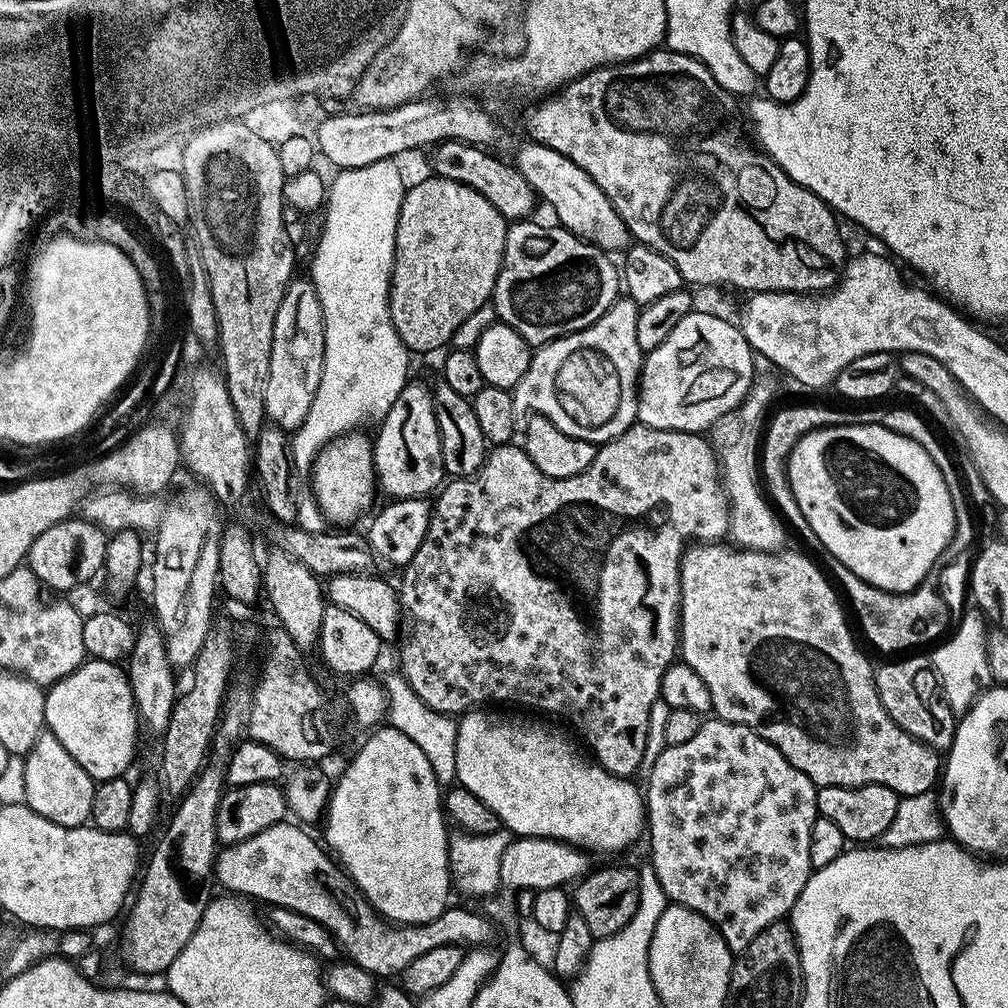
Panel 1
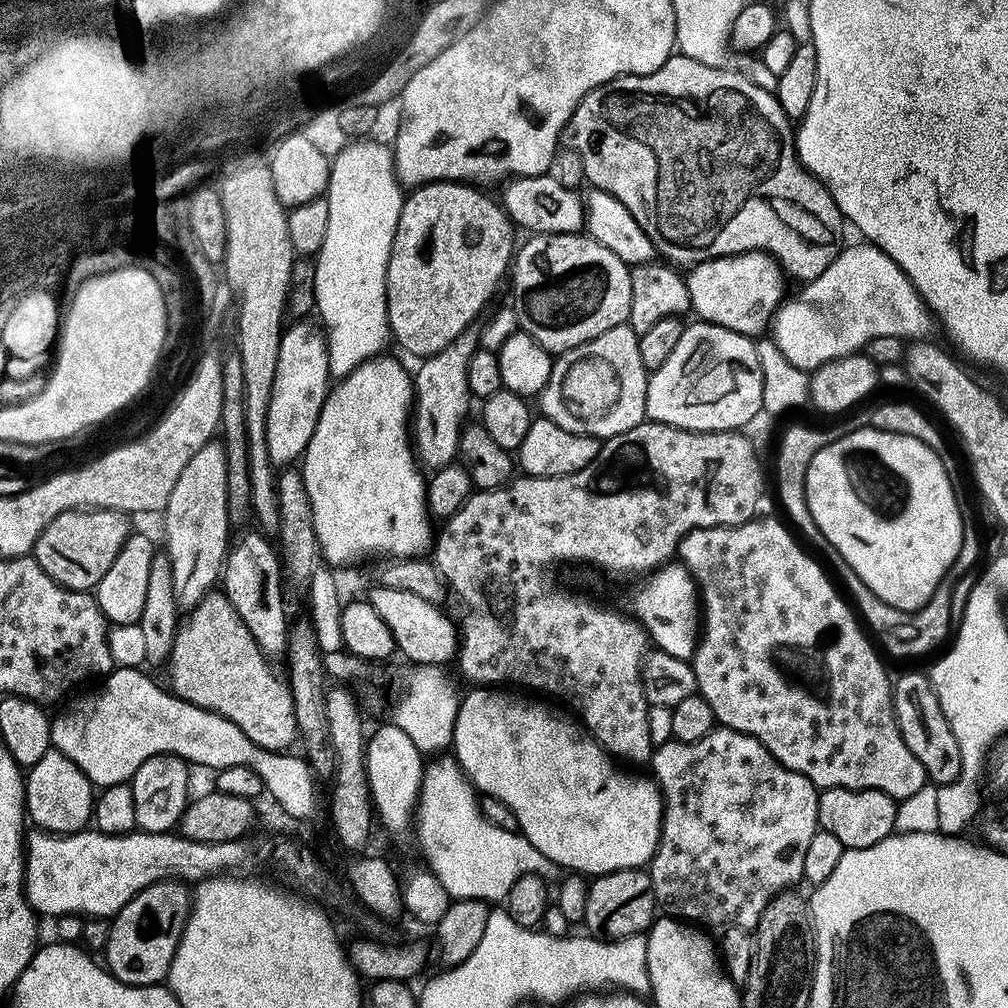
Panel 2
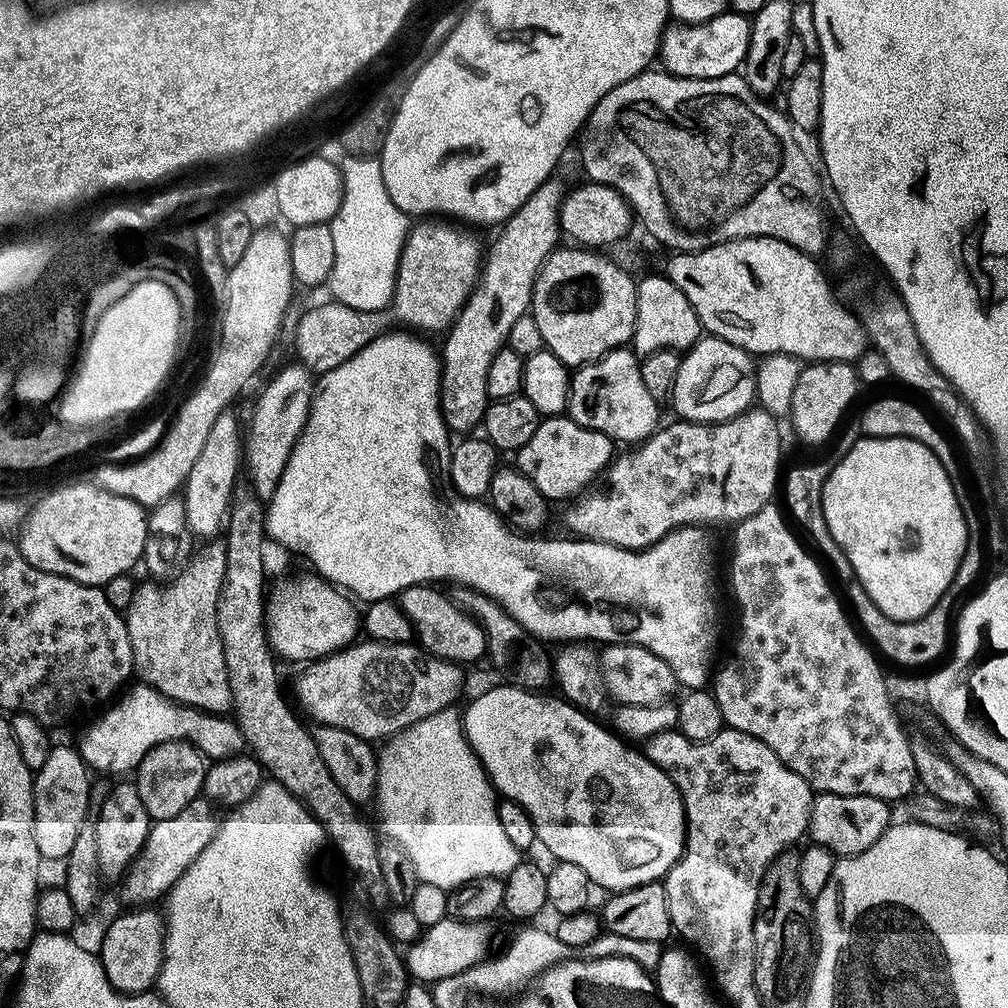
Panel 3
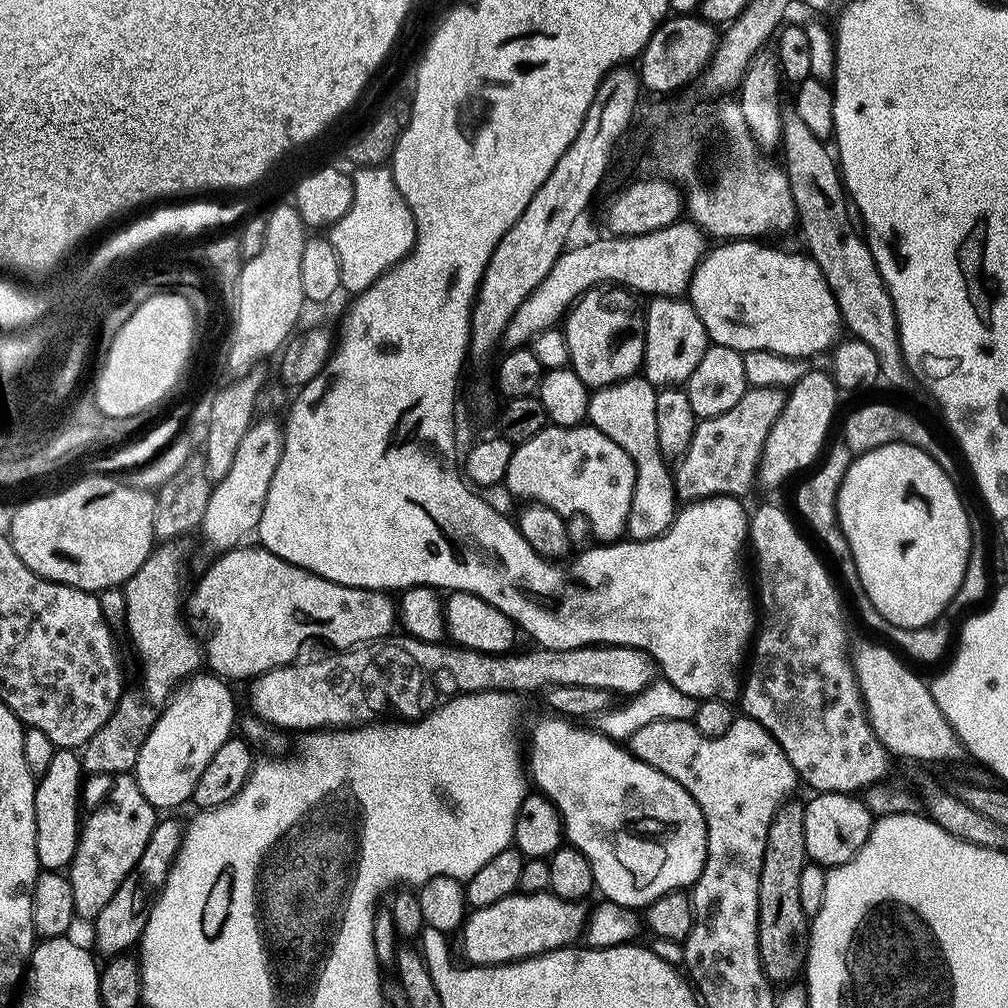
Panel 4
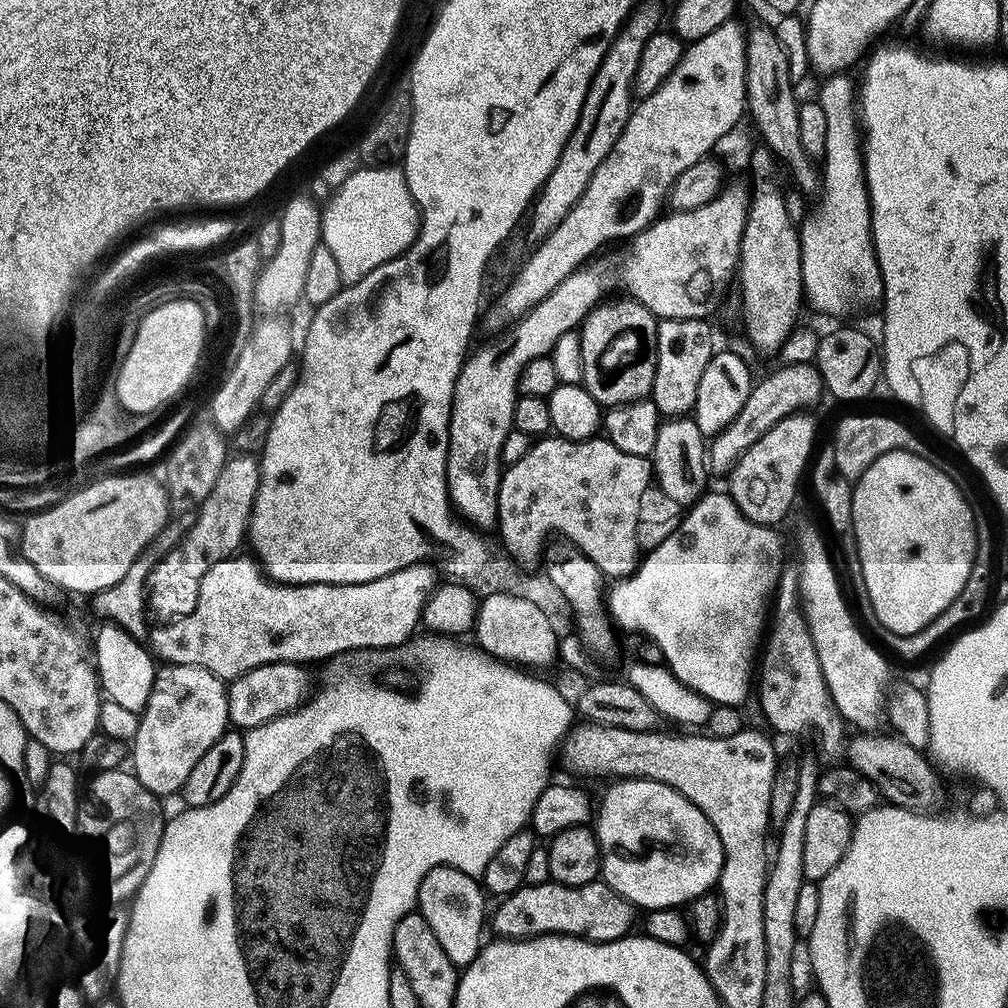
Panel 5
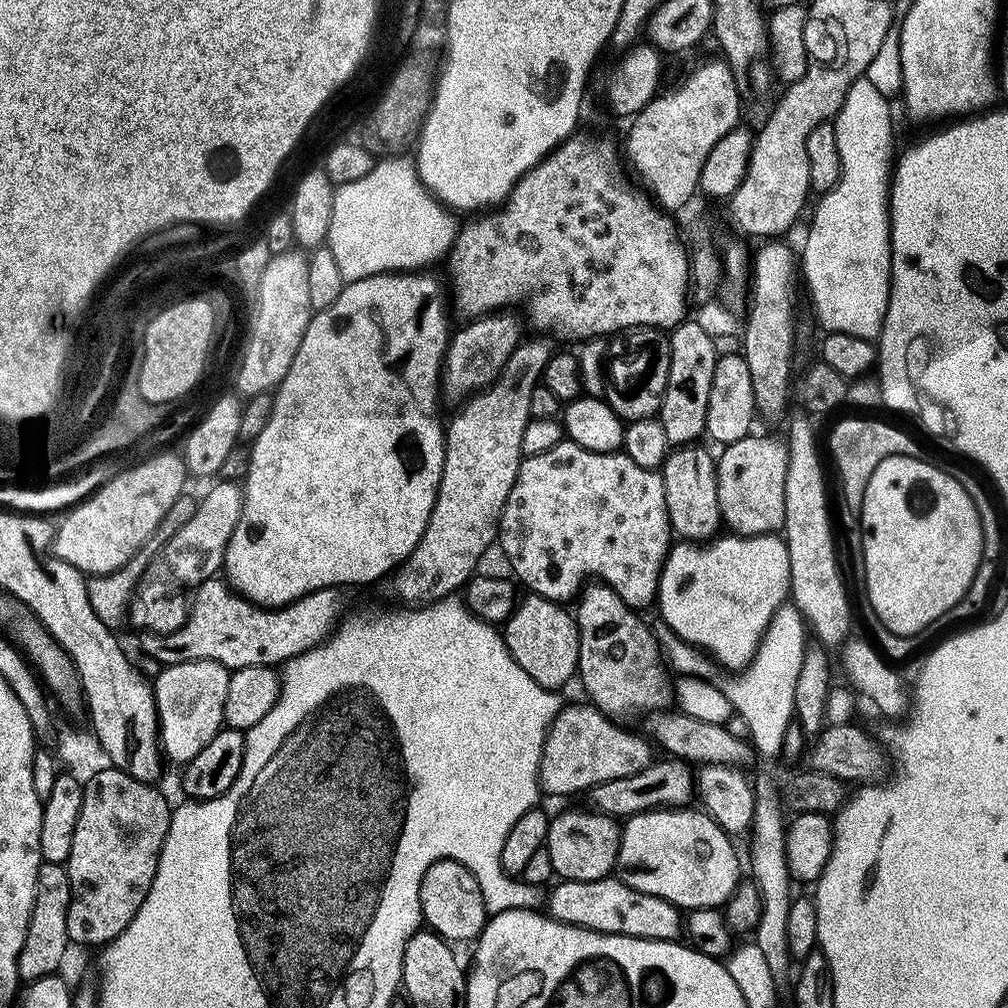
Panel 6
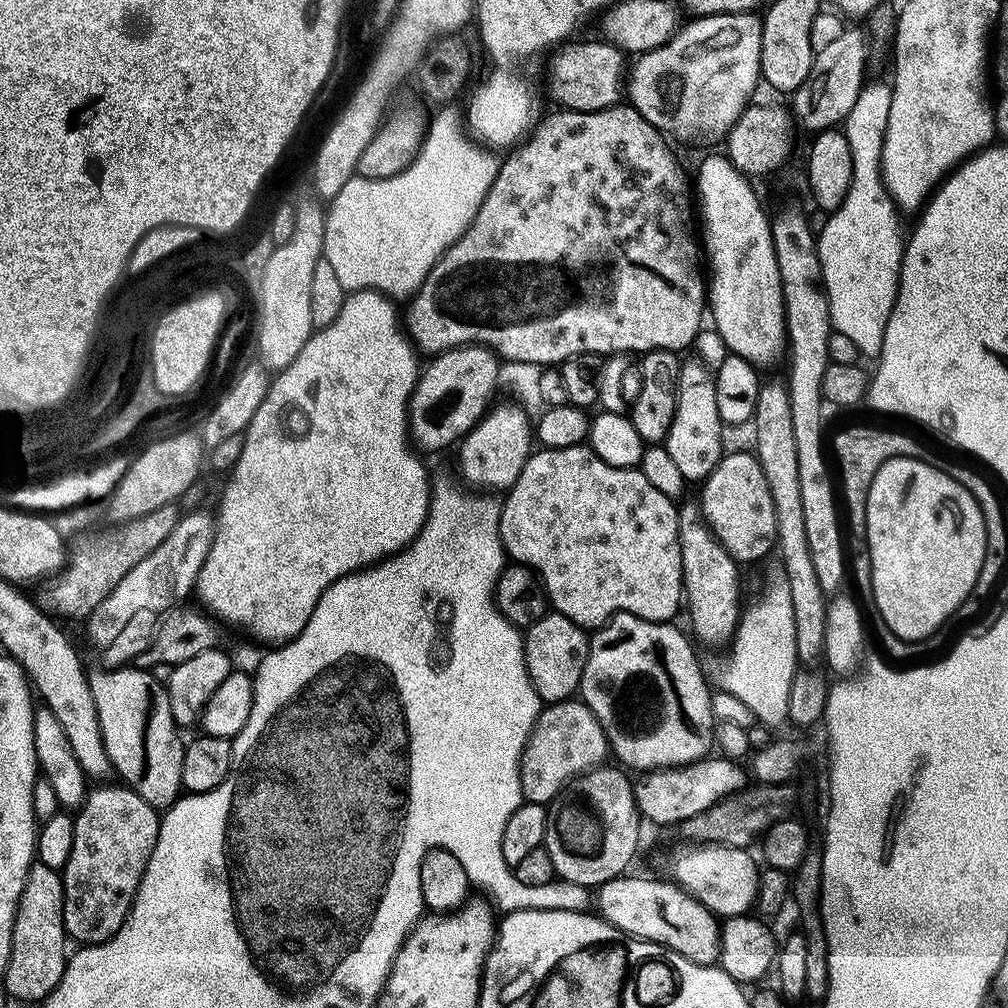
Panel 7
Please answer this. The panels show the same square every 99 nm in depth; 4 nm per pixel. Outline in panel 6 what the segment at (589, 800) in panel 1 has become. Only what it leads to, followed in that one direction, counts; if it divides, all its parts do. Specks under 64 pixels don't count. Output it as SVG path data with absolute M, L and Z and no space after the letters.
M661 807L623 821L618 857L619 867L624 867L622 879L634 890L657 896L669 906L719 909L742 880L735 843L707 812L688 811L687 807Z

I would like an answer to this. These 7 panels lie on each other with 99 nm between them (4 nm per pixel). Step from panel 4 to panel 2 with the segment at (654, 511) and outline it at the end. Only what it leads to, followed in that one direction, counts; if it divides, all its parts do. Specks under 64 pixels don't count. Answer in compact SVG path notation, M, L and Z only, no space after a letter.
M619 324L582 346L559 353L538 395L539 415L579 436L607 438L645 423L649 373L640 357L640 337L631 324Z

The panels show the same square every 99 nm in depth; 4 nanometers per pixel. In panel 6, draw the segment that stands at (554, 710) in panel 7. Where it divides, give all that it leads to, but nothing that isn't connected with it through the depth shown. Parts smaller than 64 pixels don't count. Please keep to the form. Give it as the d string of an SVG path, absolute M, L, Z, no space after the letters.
M565 703L548 728L540 755L538 784L552 796L568 796L571 792L587 793L612 779L628 778L654 760L653 745L647 739L644 741L642 737L619 728L615 719L605 716L591 703L583 703Z

